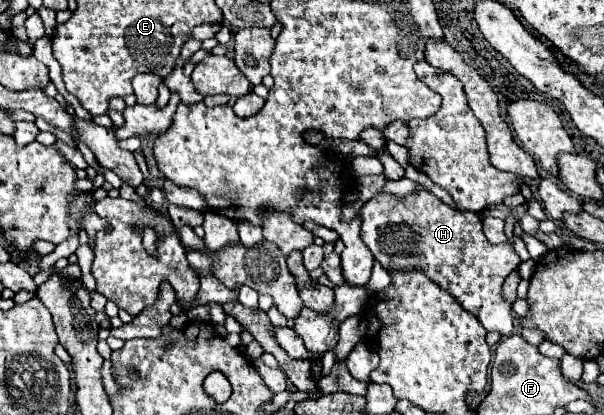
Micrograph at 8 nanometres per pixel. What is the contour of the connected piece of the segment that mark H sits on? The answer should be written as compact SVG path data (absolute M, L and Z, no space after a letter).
M418 185L418 191L406 197L394 197L386 193L374 195L362 209L362 229L360 237L366 243L366 247L372 251L374 259L384 267L384 269L394 269L394 271L410 271L410 269L420 269L424 271L434 283L438 283L444 291L448 291L460 305L470 311L486 331L496 331L500 335L512 335L512 307L502 299L502 283L504 279L518 269L522 259L516 255L512 243L500 243L492 245L486 241L482 233L482 221L478 215L470 211L456 211L442 203L436 195L426 191L422 185Z

